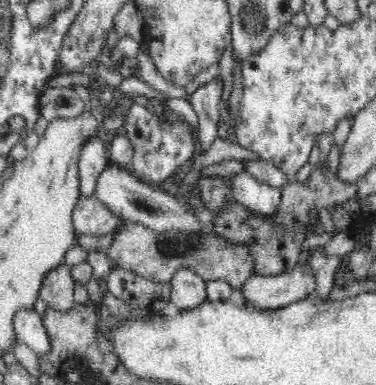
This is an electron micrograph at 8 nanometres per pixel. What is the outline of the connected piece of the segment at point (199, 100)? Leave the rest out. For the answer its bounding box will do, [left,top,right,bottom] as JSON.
[190,75,223,151]

